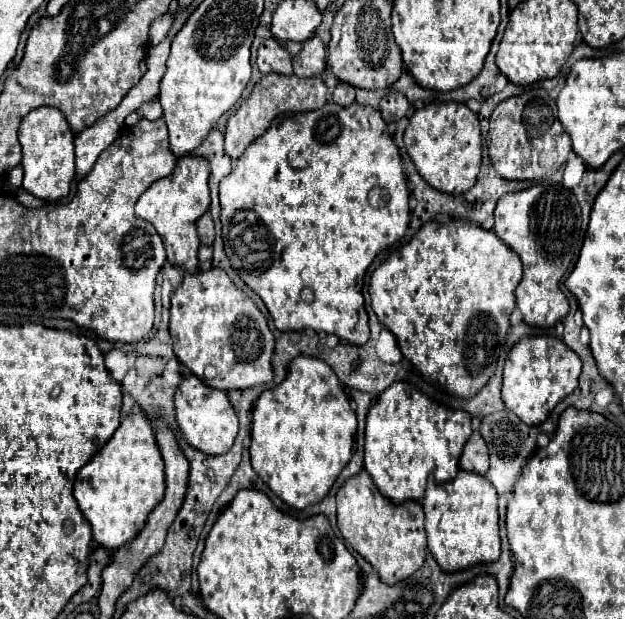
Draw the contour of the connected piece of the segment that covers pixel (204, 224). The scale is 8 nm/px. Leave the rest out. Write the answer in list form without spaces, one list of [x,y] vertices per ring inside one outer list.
[[[205,212],[199,220],[197,220],[197,234],[199,234],[199,240],[203,244],[213,244],[215,240],[215,230],[213,230],[213,220],[211,220],[211,214]]]

